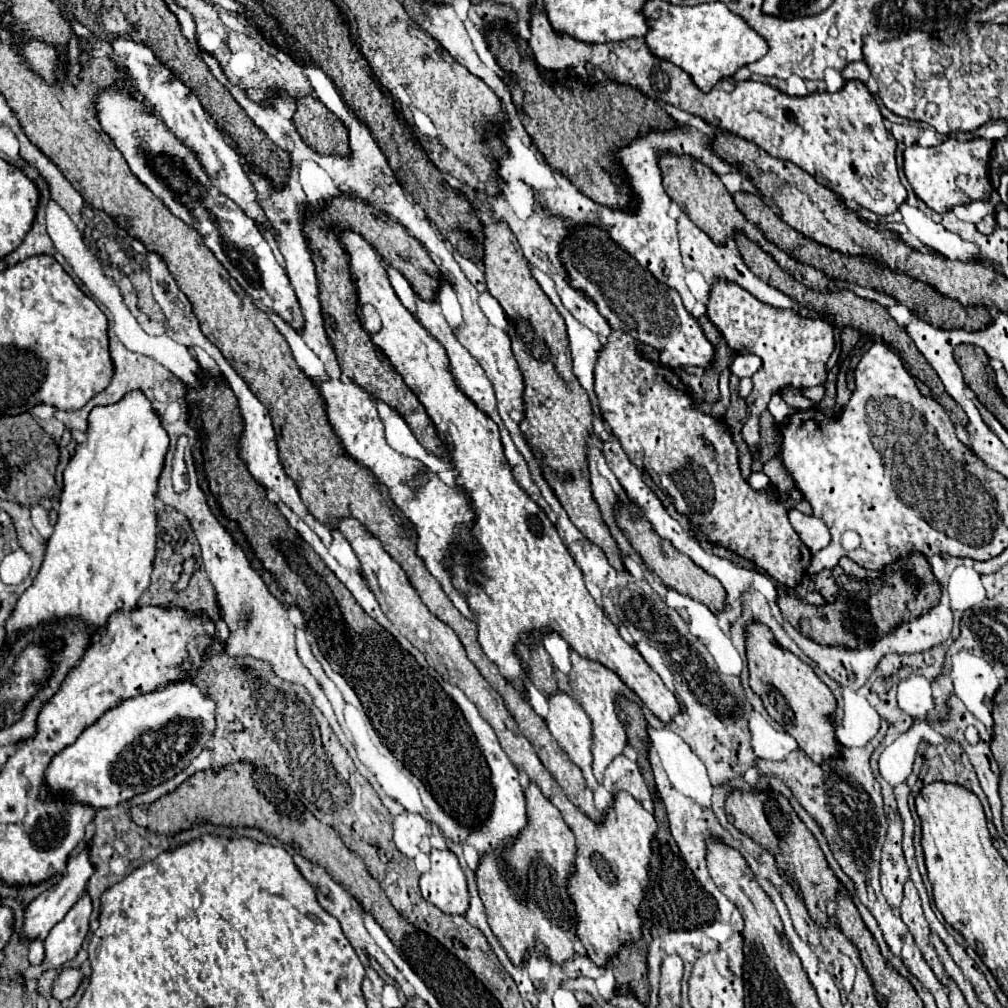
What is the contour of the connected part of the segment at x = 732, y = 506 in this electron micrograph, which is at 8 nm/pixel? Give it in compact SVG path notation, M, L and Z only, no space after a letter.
M611 330L607 346L601 348L599 360L595 364L595 394L599 398L603 420L619 438L631 462L645 470L655 480L655 484L673 498L675 508L695 524L701 536L705 536L709 542L721 544L737 552L743 558L749 558L751 562L755 562L755 566L763 568L771 578L775 578L779 584L785 584L787 588L795 588L801 582L811 564L811 552L801 542L787 516L789 510L793 510L795 504L803 500L801 490L793 486L789 492L779 492L783 498L781 502L773 500L773 490L753 490L749 482L741 476L737 446L729 434L727 422L723 418L701 412L695 406L695 402L701 400L689 394L683 380L671 368L653 364L651 360L643 358L637 352L637 342L629 334L621 330Z

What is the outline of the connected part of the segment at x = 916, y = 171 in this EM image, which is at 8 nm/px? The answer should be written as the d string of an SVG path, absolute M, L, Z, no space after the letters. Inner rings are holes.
M949 138L935 148L921 148L917 144L911 144L905 148L903 172L919 200L923 200L935 212L947 212L953 206L989 198L989 194L993 192L987 176L991 148L993 142L983 138L975 138L969 142Z

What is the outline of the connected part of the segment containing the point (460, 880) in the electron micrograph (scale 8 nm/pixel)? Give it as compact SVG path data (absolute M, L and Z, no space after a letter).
M431 850L431 870L419 880L421 894L447 914L465 914L469 892L465 874L451 850Z

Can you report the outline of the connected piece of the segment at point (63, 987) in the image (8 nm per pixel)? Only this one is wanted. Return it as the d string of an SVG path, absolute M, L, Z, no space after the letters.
M65 968L53 982L53 998L55 1000L67 1000L75 994L75 990L79 988L83 978L83 972L77 968Z

